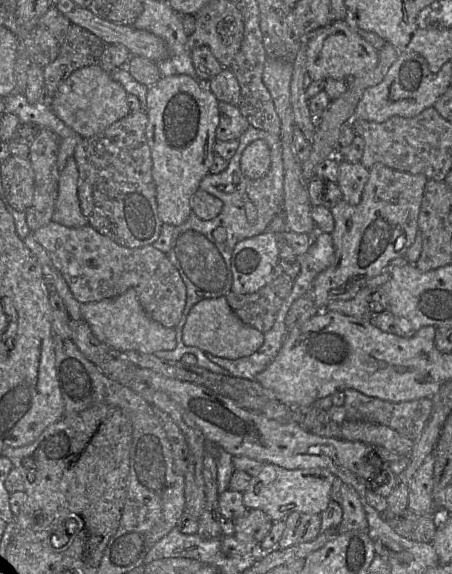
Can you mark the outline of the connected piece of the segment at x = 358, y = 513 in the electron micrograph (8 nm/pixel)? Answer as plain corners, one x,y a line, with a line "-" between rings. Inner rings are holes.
335,477
331,488
331,499
338,503
343,511
342,521
336,528
338,534
353,530
368,532
366,513
354,488

